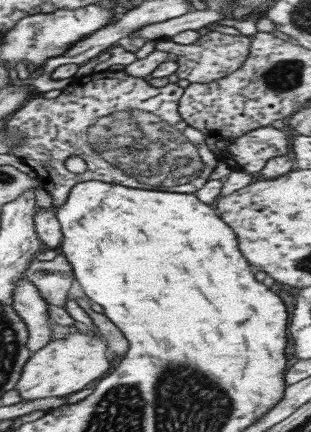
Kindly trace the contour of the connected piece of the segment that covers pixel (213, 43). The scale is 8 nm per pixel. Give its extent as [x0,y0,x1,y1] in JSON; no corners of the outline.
[154,31,250,84]

